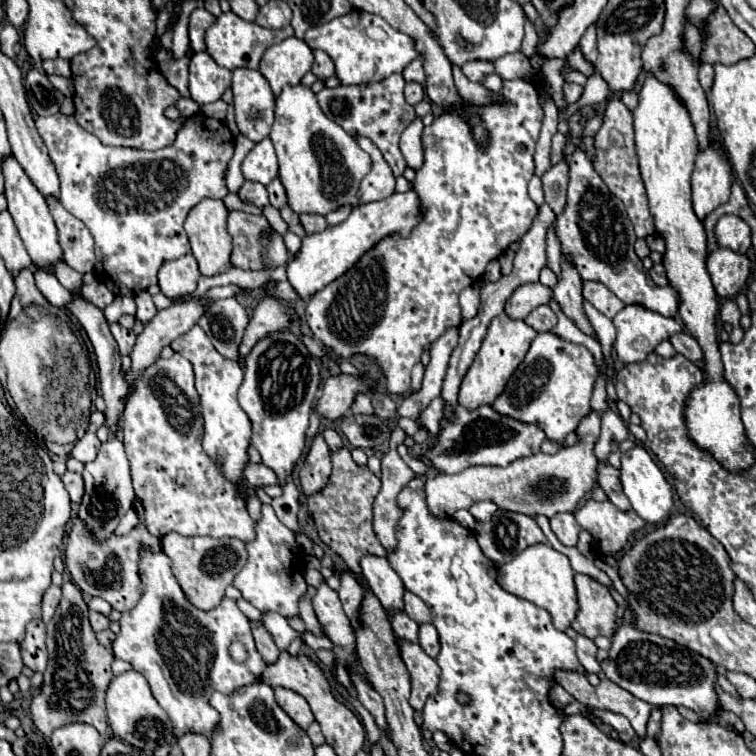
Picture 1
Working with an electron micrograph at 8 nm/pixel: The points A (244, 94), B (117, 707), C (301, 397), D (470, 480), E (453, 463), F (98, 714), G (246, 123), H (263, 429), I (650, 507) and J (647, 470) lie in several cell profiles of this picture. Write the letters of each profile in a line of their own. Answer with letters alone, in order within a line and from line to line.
A G
B
C H
D
E
F
I J

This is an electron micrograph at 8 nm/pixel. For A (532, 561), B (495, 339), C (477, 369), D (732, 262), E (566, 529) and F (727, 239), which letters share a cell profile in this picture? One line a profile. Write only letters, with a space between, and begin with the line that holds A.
A
B C
D
E
F

